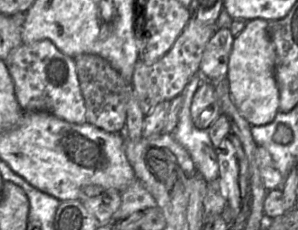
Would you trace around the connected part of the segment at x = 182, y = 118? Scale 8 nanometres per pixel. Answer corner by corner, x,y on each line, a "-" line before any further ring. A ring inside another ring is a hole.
200,73
194,75
182,91
182,106
172,135
188,151
197,172
210,183
219,177
217,151
208,130
195,127
190,113
193,96
203,79

